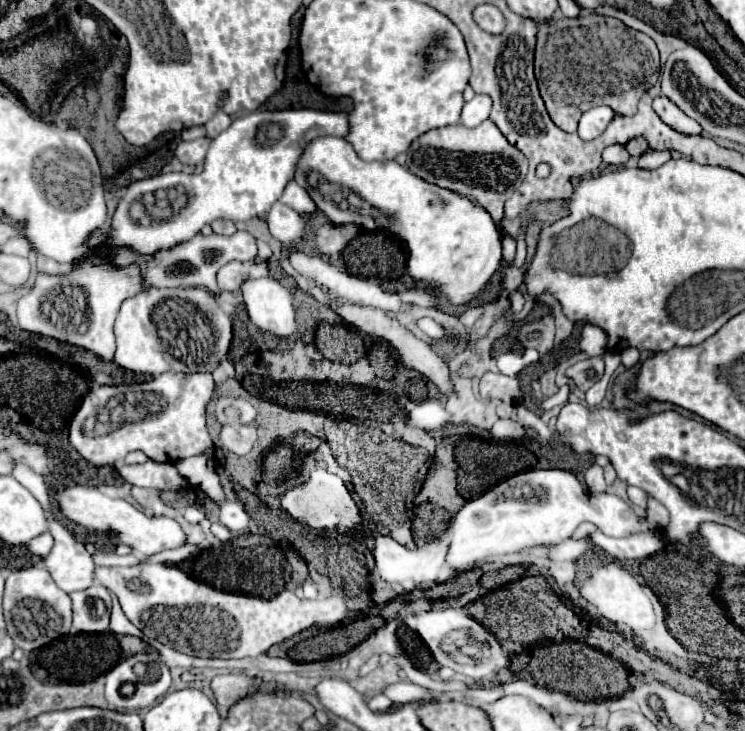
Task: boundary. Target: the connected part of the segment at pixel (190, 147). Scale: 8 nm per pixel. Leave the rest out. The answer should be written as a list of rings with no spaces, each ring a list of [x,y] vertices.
[[[206,137],[194,139],[194,141],[182,141],[182,143],[176,147],[176,157],[178,157],[182,163],[198,165],[198,163],[202,163],[202,159],[204,159],[204,155],[206,155],[206,149],[208,149],[208,139],[206,139]]]

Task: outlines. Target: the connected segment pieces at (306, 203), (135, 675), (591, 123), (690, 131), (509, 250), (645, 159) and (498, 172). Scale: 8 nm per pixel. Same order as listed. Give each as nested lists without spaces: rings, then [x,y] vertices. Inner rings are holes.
[[[290,181],[280,197],[282,203],[286,203],[288,207],[292,207],[294,211],[298,213],[314,213],[316,211],[316,205],[314,201],[310,199],[310,195],[306,193],[306,189],[302,189],[300,185],[296,185],[294,181]]]
[[[134,655],[116,665],[106,679],[106,701],[116,709],[142,709],[154,705],[170,687],[170,671],[164,661],[150,655]],[[124,683],[136,687],[134,695],[126,697],[120,693]]]
[[[592,107],[590,111],[586,111],[578,123],[578,135],[586,141],[596,139],[612,121],[614,111],[610,107]]]
[[[662,95],[654,99],[654,111],[668,127],[672,127],[678,133],[684,133],[684,135],[700,135],[702,133],[702,127],[694,119],[690,119],[684,111],[680,111],[674,103],[670,103],[670,99],[666,99]]]
[[[504,233],[502,247],[504,247],[504,261],[512,263],[514,261],[514,253],[516,253],[516,241],[514,241],[514,237],[510,237],[508,233]]]
[[[648,149],[648,151],[640,157],[638,167],[640,167],[640,169],[656,169],[656,167],[664,165],[668,159],[670,159],[670,151],[654,151],[654,149]]]
[[[486,119],[474,129],[464,125],[448,125],[420,135],[406,153],[406,167],[428,183],[472,197],[496,221],[500,221],[504,217],[504,203],[526,177],[528,159],[506,141],[490,119]]]

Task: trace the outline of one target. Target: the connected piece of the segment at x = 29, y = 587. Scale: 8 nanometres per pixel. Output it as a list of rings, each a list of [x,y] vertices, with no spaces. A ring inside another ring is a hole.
[[[42,565],[18,569],[12,571],[6,579],[4,619],[8,635],[12,637],[14,645],[20,647],[22,651],[34,651],[70,631],[70,621],[72,621],[70,597],[52,581],[50,573]]]

